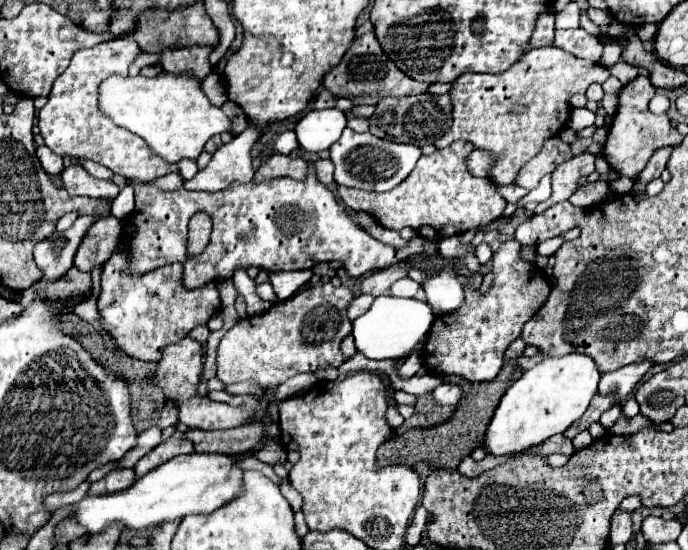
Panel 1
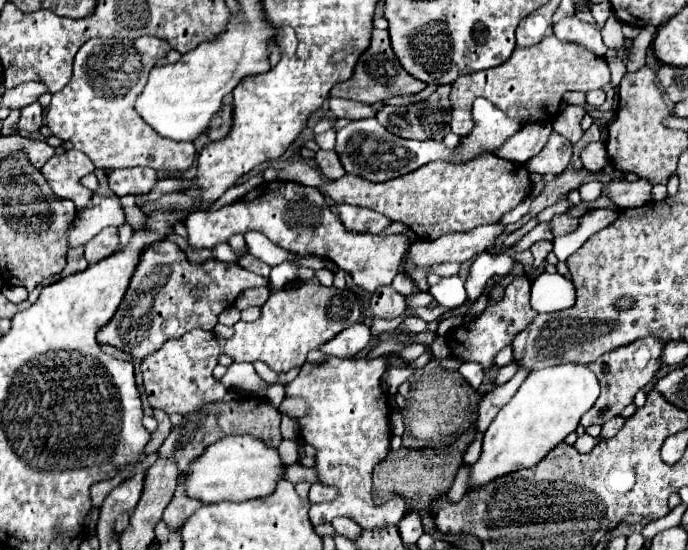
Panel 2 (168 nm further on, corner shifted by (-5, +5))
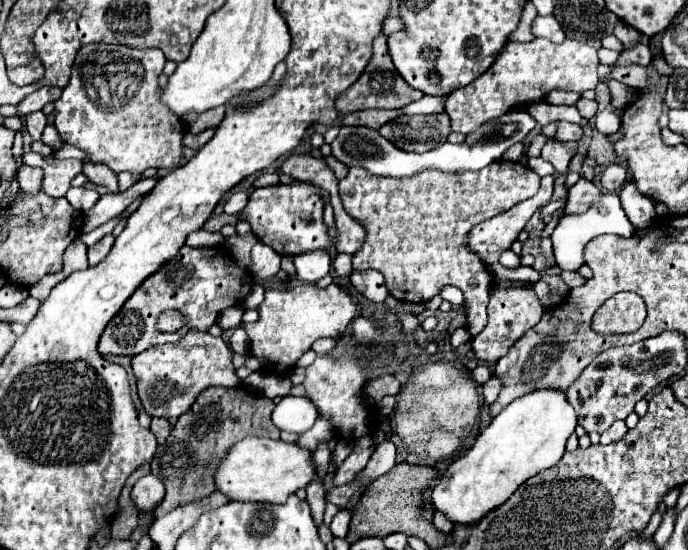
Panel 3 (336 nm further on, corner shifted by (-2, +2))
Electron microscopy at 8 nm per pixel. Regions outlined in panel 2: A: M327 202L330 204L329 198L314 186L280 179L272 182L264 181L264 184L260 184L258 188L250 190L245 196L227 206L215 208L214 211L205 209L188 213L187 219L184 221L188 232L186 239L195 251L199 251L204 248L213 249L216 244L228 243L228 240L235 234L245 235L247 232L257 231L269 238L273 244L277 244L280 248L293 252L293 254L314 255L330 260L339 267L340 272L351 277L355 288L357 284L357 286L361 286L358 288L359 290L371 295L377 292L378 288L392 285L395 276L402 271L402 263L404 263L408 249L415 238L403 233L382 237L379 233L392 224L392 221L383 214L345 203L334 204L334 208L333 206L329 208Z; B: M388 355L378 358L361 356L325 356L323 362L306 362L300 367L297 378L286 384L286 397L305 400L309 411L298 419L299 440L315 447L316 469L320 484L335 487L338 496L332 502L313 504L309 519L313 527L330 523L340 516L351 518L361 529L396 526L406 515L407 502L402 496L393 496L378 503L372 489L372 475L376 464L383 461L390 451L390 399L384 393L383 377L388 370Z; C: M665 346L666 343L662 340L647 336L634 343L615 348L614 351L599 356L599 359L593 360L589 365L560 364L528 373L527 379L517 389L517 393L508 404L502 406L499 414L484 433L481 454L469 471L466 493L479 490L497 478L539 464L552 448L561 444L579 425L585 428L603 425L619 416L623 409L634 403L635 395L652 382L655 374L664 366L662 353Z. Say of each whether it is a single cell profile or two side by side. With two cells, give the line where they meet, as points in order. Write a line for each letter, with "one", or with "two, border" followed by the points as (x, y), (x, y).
A: two, border (334, 208), (334, 212), (349, 231), (378, 235)
B: one
C: two, border (588, 365), (598, 381), (599, 393), (592, 405), (580, 417), (580, 424)

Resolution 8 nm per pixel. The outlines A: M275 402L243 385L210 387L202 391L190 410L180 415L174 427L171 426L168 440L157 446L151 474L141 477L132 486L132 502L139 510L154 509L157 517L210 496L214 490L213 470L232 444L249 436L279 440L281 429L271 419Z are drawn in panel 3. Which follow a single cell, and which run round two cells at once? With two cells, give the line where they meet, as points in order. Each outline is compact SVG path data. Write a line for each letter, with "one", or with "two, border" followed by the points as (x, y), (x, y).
A: two, border (151, 474), (161, 482), (165, 490), (163, 497), (154, 508)

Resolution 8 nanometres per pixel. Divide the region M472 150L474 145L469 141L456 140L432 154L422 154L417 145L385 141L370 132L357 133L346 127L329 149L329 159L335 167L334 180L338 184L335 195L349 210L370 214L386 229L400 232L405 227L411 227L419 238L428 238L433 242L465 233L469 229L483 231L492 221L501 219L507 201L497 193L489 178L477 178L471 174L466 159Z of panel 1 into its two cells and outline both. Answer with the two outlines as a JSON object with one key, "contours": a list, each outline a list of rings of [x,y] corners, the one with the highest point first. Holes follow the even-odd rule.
{"contours":[[[[348,127],[329,149],[329,159],[334,165],[334,180],[338,186],[369,191],[386,192],[400,185],[416,167],[420,148],[414,144],[385,141],[370,132],[357,133]]],[[[456,140],[446,148],[421,155],[410,176],[390,191],[369,192],[338,186],[335,195],[349,210],[370,214],[386,229],[400,232],[411,227],[419,238],[433,242],[469,229],[483,231],[492,221],[501,219],[507,201],[497,193],[489,178],[477,178],[471,174],[466,159],[472,150],[474,145],[469,141]]]]}

